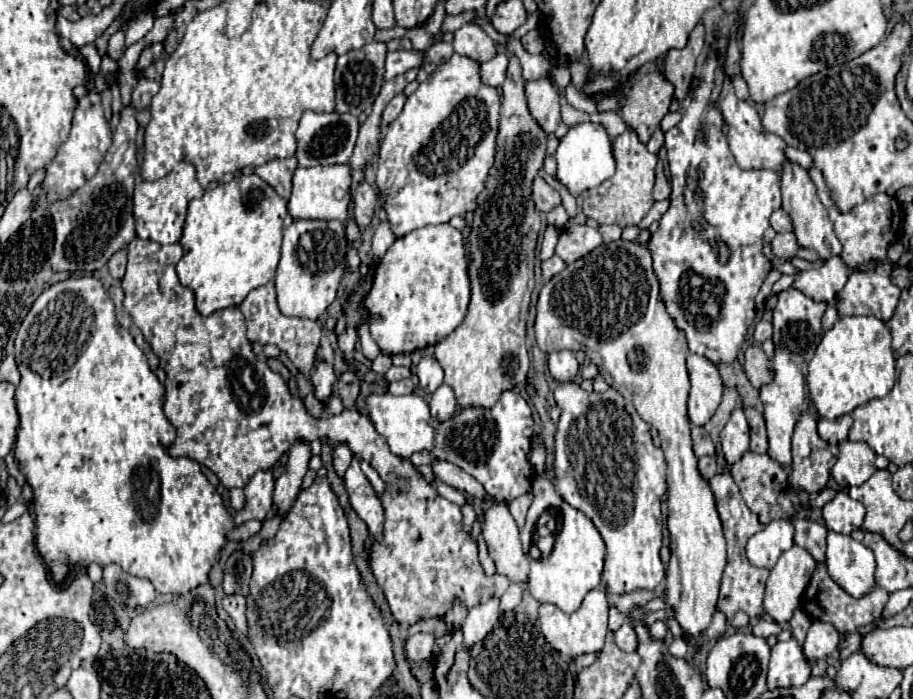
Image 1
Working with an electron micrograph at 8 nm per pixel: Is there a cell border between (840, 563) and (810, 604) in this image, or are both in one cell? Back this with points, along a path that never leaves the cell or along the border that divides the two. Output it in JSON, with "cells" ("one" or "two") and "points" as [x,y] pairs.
{"cells":"two","points":[[826,563],[829,576],[853,598],[864,598],[877,587]]}

